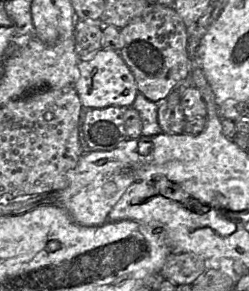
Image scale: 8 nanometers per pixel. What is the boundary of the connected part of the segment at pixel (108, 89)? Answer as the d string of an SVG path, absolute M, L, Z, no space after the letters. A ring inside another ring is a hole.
M104 48L88 58L80 58L73 87L84 108L131 107L139 93L134 75L119 52Z

